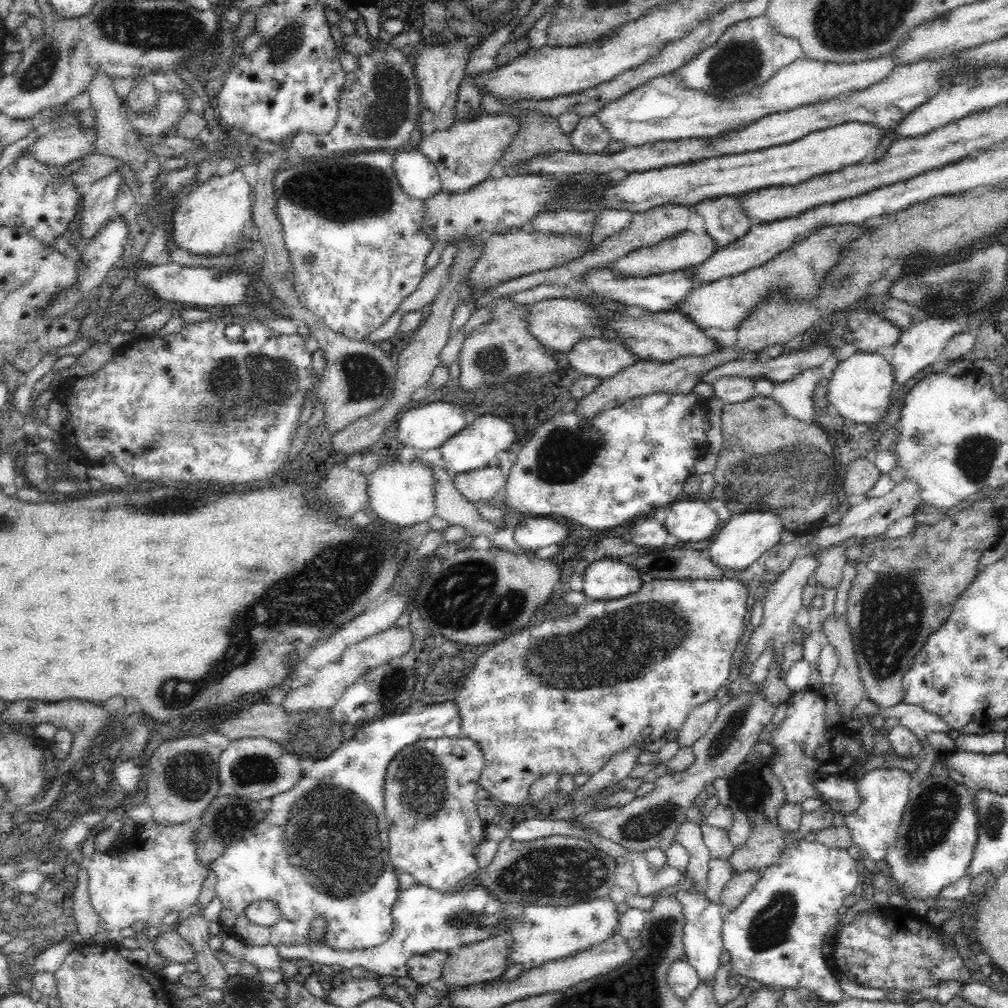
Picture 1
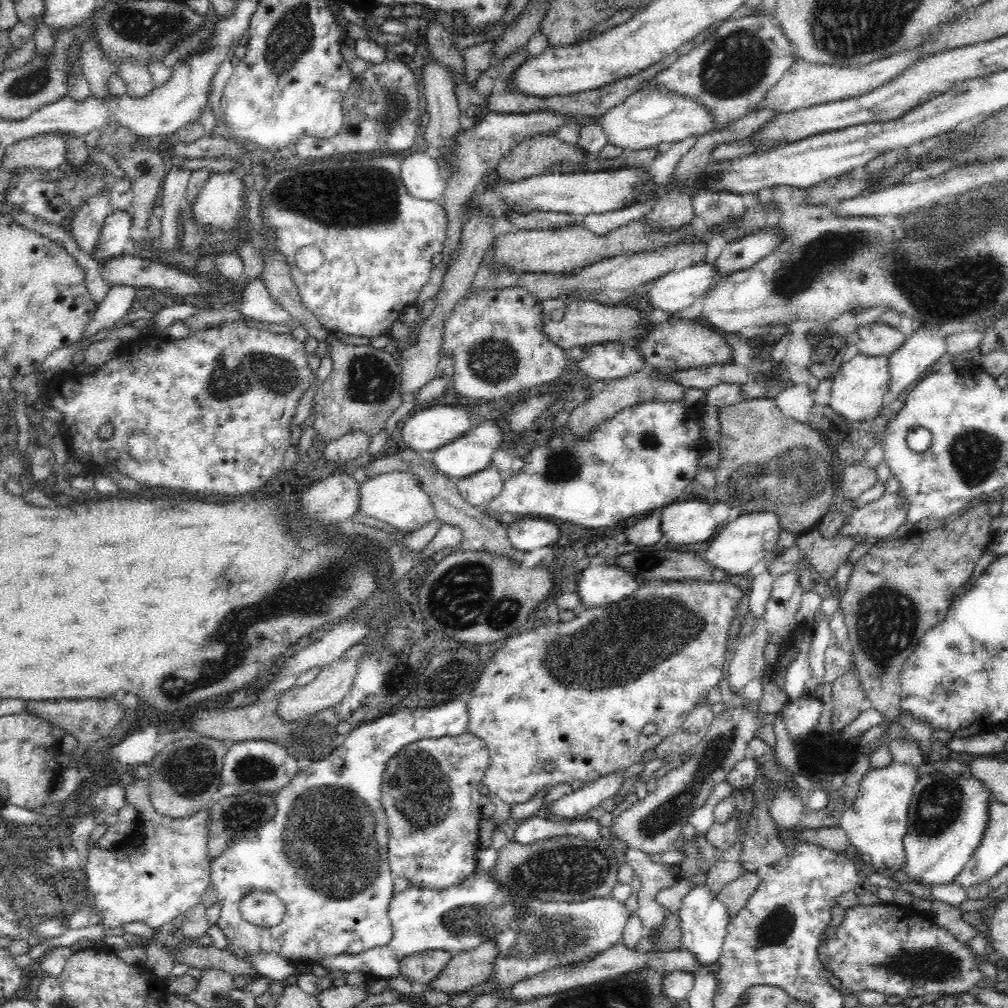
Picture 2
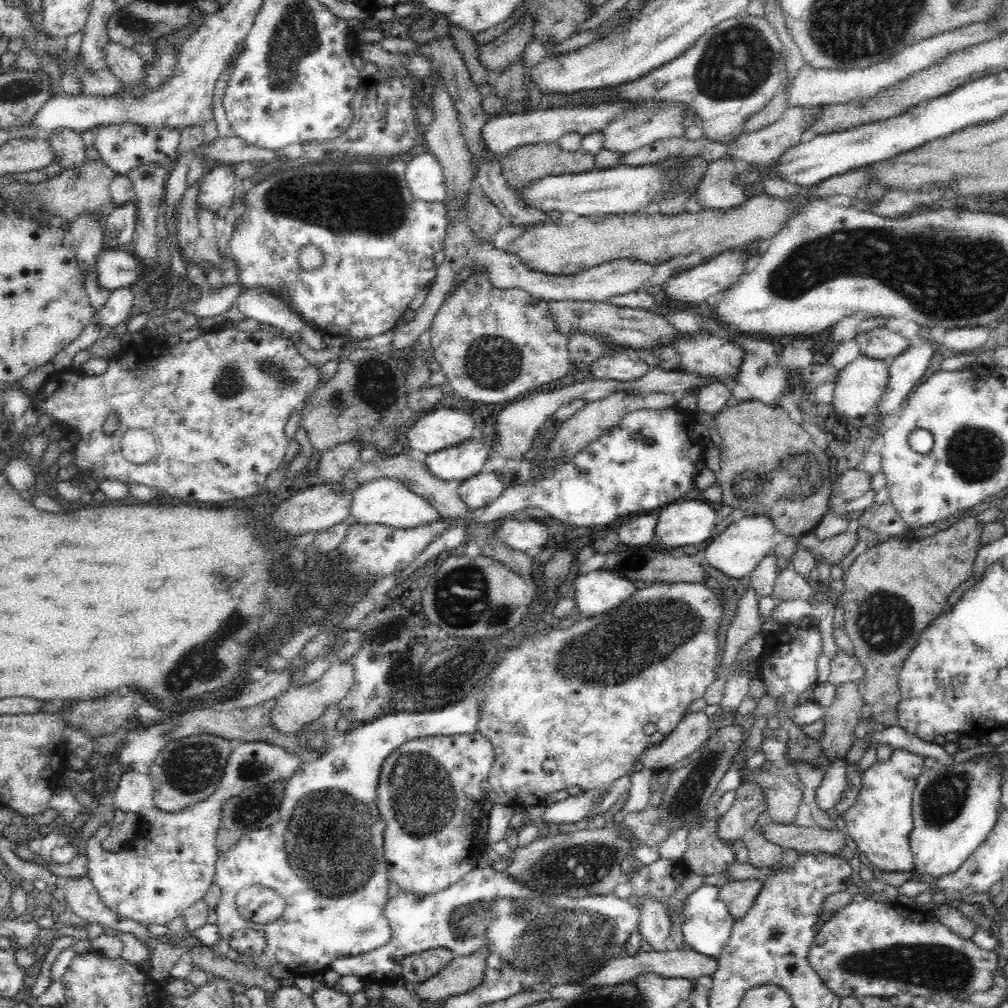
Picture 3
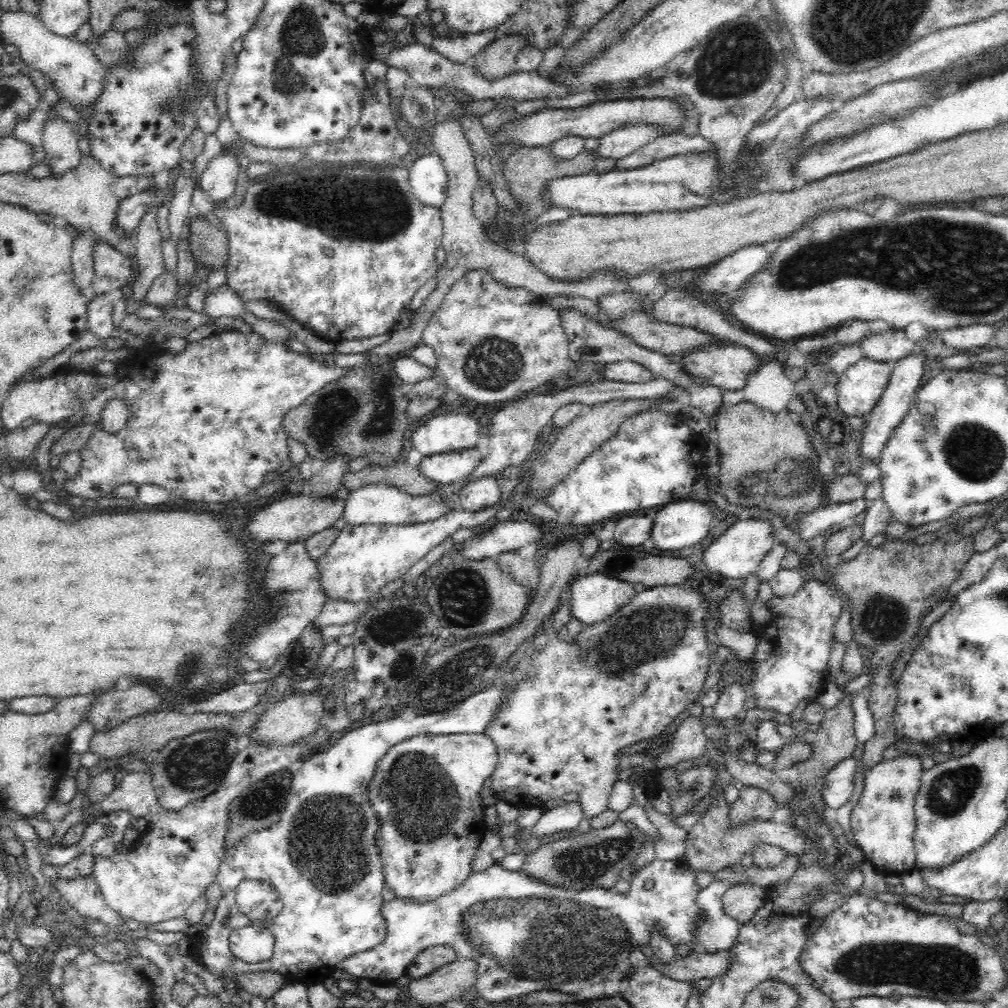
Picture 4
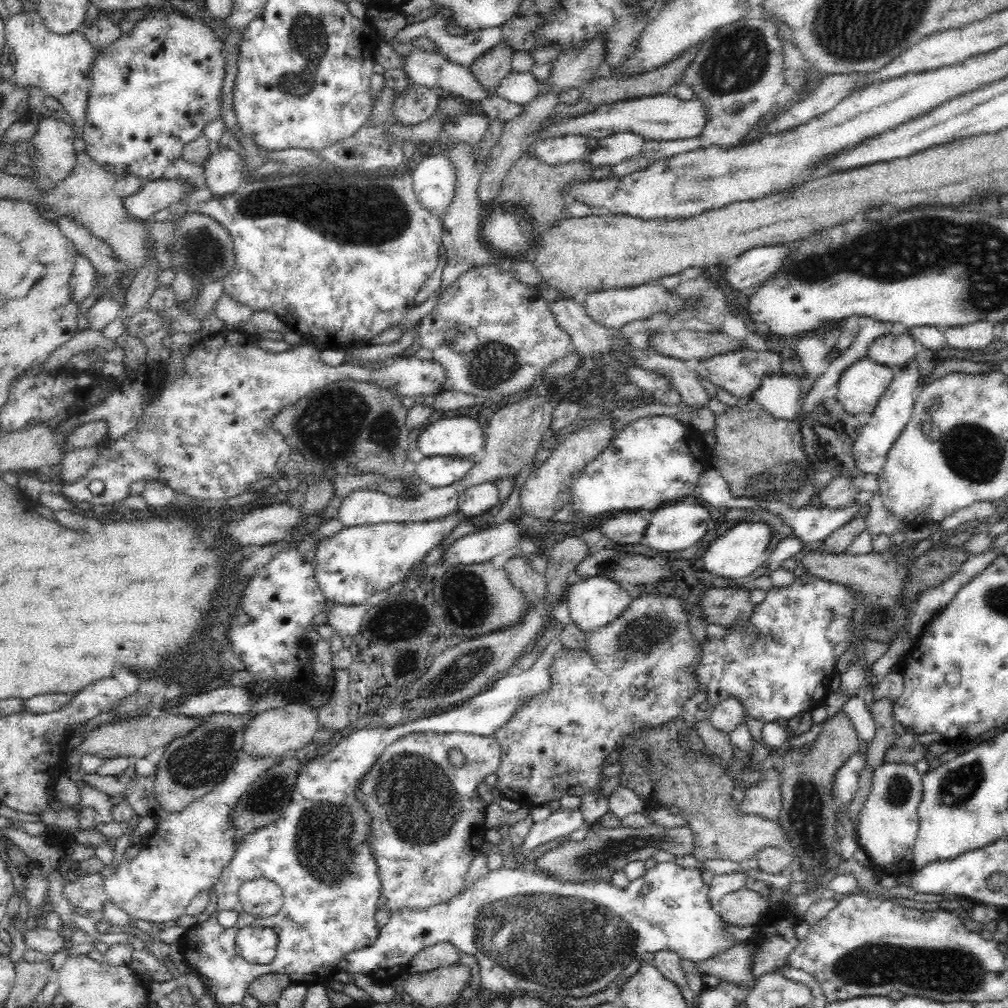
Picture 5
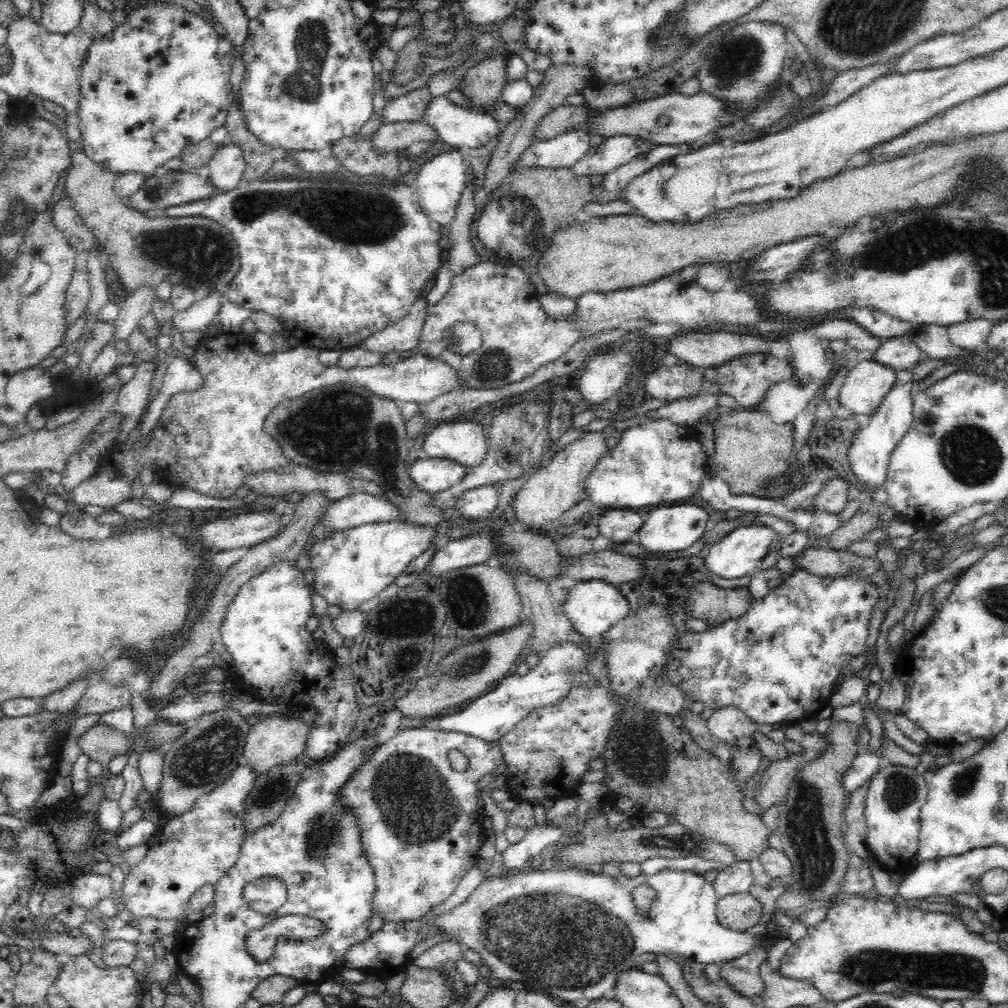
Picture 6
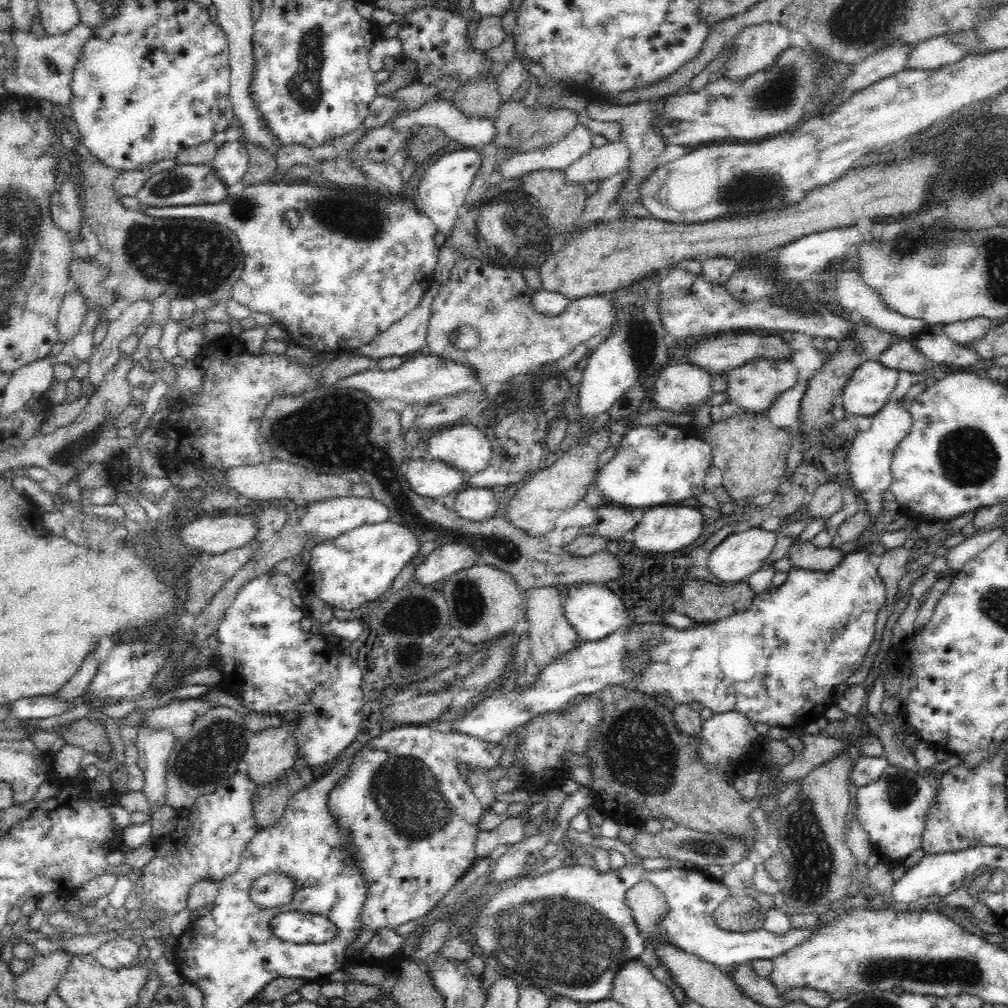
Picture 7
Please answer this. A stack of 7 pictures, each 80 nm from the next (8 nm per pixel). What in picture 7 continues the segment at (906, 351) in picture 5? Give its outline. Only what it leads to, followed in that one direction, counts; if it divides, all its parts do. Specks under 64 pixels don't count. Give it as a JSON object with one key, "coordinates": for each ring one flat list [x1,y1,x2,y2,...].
{"coordinates":[[900,342,900,344,894,344,892,348,884,351,881,354,881,363,888,368,906,372,911,374,921,374,926,372,928,364,928,358,922,354,922,351,916,349,911,342]]}

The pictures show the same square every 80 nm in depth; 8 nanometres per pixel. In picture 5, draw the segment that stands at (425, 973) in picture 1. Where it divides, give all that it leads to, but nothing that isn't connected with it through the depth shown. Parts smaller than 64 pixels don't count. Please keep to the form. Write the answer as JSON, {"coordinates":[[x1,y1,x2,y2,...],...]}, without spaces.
{"coordinates":[[438,942,414,954,406,972,428,972,440,967,453,967,458,963,459,950,451,942]]}

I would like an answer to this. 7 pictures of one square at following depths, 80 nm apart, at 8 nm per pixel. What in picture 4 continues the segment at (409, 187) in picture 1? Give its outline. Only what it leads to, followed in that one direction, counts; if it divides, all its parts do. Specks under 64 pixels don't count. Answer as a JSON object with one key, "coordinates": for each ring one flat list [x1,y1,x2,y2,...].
{"coordinates":[[437,153,418,157,409,169,412,194,422,204,440,209,447,199,448,175]]}

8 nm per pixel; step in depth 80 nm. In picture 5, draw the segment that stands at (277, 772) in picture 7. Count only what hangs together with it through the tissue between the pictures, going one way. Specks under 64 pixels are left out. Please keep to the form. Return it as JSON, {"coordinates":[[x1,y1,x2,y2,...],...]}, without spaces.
{"coordinates":[[291,700,289,704,258,713,245,730,243,753,251,758,281,760,289,750,302,750,313,742,313,735,320,730,312,705,305,700]]}

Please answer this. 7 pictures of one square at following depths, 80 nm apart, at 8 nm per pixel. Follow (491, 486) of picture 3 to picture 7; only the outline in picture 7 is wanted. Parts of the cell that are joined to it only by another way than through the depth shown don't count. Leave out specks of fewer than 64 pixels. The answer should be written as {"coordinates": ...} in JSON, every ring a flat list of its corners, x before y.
{"coordinates":[[474,487,452,496,449,502,460,518,477,523,494,517,500,503,494,499,490,488]]}

